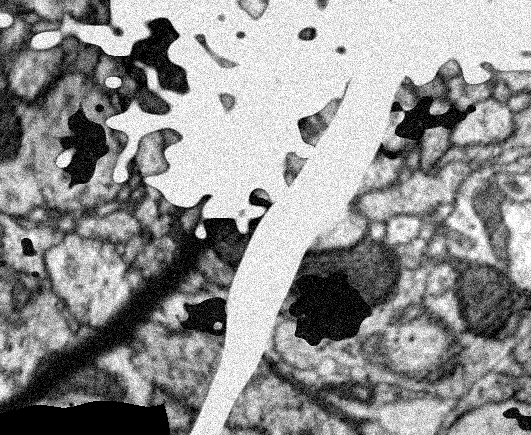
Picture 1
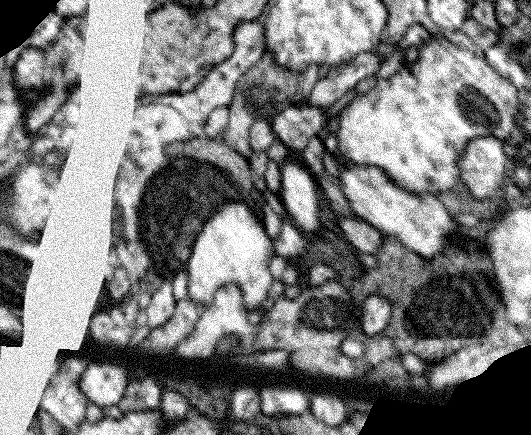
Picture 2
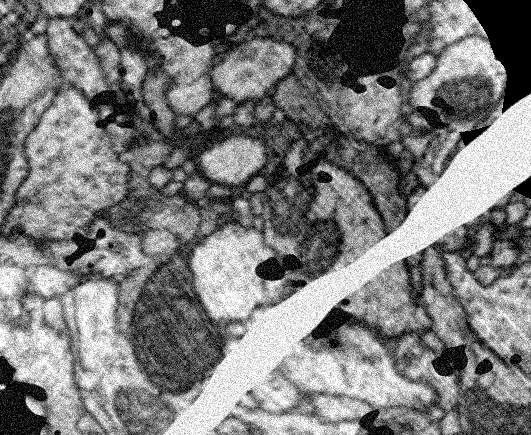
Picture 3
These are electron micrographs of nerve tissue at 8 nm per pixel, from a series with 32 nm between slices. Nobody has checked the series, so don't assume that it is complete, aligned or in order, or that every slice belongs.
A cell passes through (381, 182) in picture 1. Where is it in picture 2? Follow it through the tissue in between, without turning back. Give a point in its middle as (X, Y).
(219, 338)

